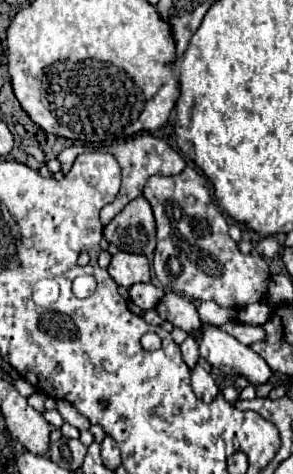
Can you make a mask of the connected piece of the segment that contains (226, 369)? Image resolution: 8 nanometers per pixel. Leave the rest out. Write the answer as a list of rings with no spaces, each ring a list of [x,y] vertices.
[[[214,325],[202,333],[198,345],[200,357],[204,357],[212,367],[220,369],[226,375],[242,375],[250,381],[250,385],[264,385],[272,377],[272,369],[258,353]]]

